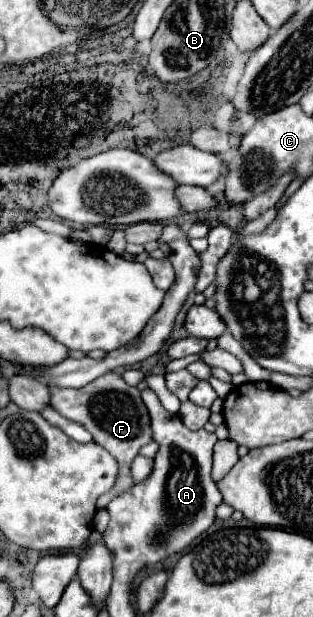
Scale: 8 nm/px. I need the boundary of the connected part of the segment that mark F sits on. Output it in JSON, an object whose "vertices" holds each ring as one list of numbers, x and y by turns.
{"vertices":[[108,372,100,378,96,378,94,382,86,384,84,388,74,390,74,388,50,386,50,392,52,392,52,408,58,410,68,420,80,422,92,434,94,442,104,446,120,464,120,474,118,474,112,490,104,492,98,498,98,508,106,508,108,502,116,494,122,494,124,490,128,490,134,484,130,478,130,464,132,464,134,456,138,454,138,450,152,440,150,416,140,398,140,390,128,386,120,374]]}

